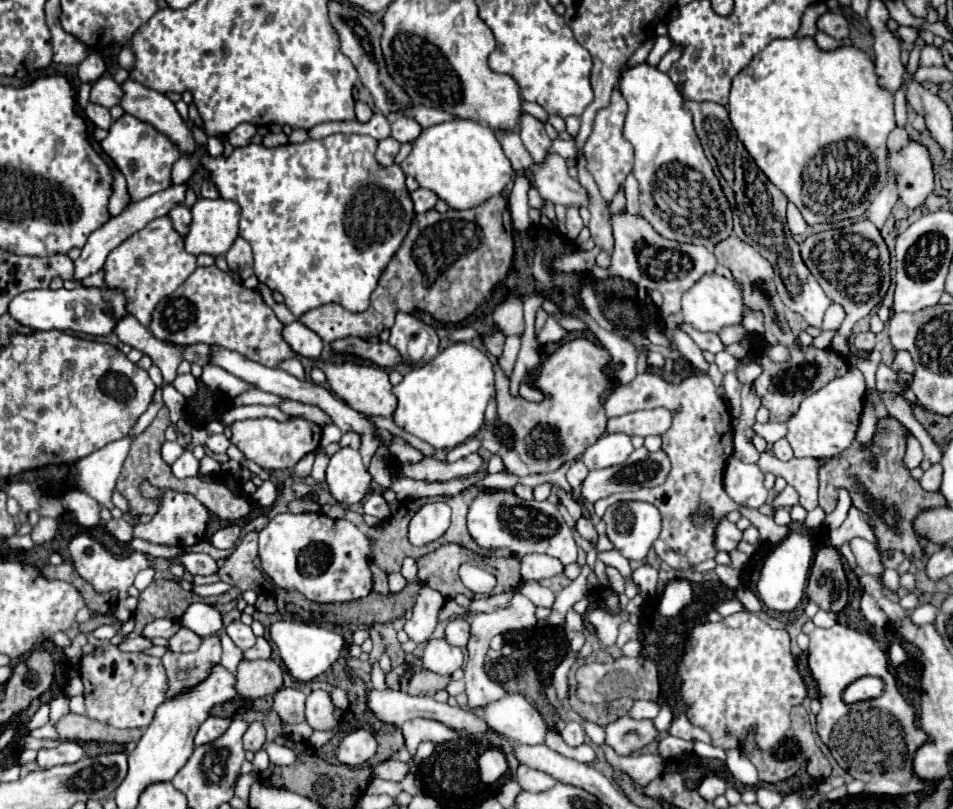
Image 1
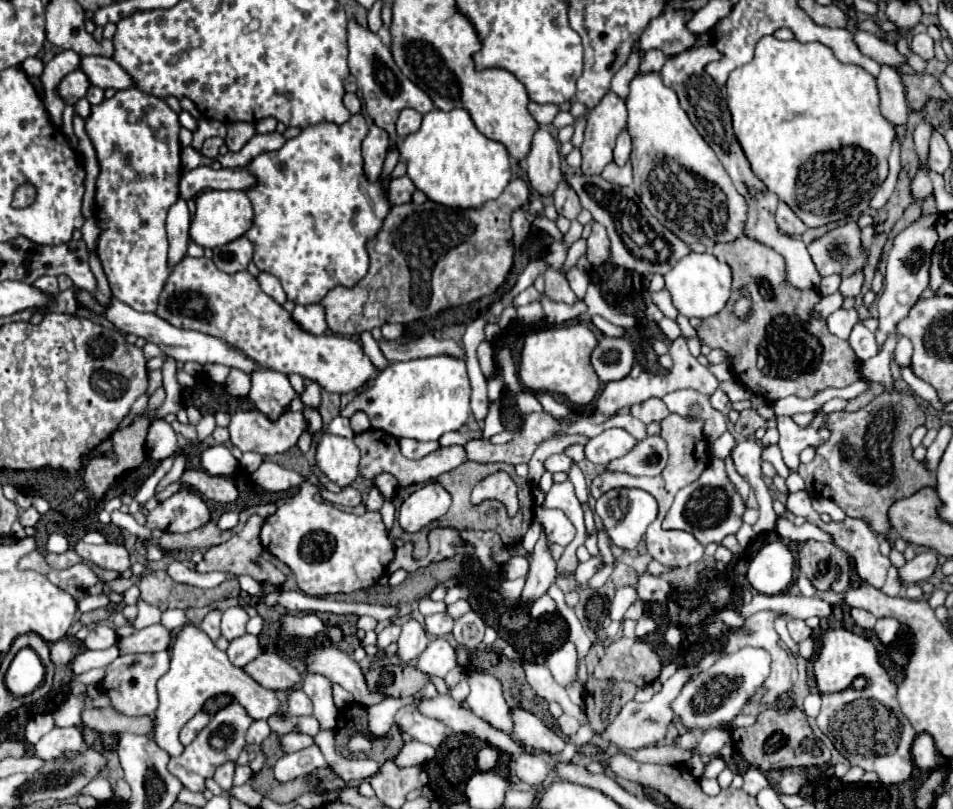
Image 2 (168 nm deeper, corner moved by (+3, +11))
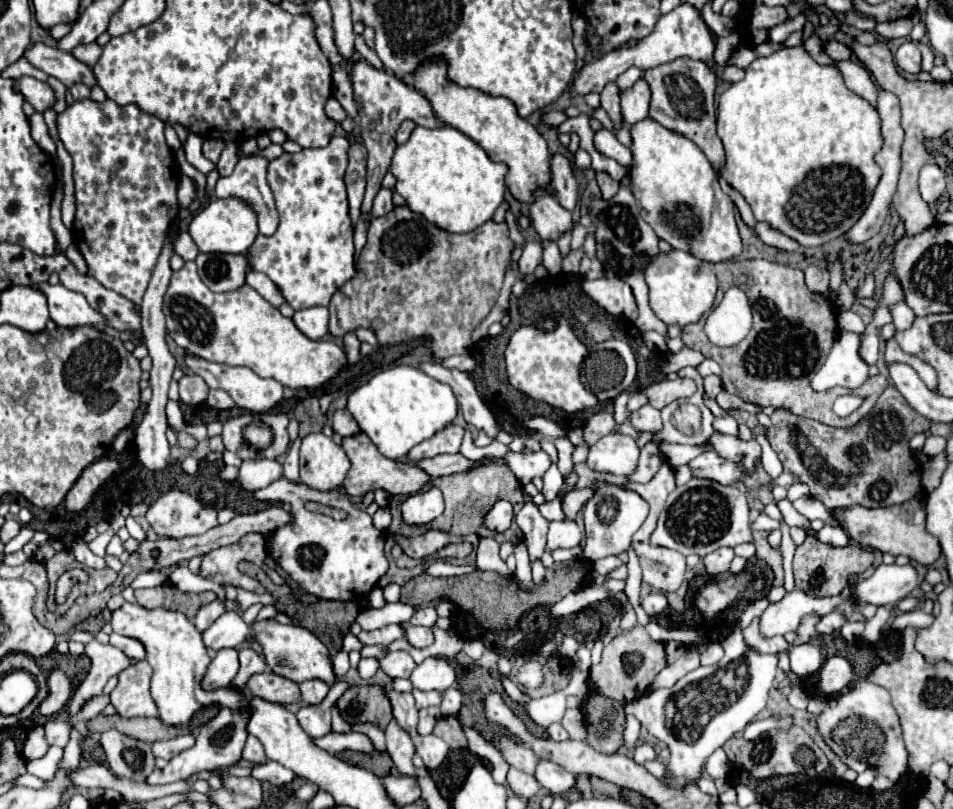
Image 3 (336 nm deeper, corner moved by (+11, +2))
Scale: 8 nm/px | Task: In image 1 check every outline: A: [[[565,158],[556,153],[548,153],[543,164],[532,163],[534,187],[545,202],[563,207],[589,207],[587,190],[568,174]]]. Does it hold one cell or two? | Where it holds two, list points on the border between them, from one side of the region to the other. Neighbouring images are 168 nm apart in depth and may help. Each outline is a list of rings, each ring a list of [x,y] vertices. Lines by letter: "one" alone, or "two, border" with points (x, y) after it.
A: one

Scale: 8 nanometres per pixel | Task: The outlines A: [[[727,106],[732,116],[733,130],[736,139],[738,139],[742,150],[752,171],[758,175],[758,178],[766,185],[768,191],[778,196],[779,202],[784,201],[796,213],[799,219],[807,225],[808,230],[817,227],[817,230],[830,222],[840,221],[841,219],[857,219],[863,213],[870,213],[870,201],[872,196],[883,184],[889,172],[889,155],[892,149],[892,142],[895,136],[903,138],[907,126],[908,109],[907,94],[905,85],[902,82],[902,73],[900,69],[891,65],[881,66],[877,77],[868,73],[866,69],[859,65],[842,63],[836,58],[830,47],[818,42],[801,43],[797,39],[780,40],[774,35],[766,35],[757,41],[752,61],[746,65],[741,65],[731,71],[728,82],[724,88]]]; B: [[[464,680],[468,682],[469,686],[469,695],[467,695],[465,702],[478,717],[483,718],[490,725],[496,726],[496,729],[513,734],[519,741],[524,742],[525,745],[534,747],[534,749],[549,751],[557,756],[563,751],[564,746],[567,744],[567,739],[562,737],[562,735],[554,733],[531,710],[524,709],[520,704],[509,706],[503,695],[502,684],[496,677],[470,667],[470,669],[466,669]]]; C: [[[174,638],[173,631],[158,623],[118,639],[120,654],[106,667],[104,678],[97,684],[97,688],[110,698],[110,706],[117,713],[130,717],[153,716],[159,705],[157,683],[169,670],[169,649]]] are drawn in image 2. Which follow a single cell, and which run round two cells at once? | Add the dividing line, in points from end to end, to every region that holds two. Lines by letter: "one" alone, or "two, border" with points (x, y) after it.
A: two, border (875, 78), (879, 97), (879, 111), (895, 128), (897, 135)
B: two, border (509, 706), (508, 716), (511, 719), (513, 733)
C: two, border (168, 650), (144, 652), (120, 654)

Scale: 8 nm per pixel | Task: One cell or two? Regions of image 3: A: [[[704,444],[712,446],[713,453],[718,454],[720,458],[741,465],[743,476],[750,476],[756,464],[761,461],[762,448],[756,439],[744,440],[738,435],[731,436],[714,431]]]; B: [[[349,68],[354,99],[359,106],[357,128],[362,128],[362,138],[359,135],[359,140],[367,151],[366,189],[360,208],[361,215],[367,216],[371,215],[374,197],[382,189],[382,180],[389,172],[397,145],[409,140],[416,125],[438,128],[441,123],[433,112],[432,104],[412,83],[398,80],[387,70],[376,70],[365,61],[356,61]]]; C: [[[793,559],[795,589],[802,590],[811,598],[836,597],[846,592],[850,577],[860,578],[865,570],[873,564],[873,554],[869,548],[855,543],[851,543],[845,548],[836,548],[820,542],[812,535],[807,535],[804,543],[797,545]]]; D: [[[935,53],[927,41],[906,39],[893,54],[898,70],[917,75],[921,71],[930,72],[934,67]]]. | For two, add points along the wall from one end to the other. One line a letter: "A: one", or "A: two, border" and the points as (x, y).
A: one
B: two, border (416, 124), (411, 119), (406, 119), (397, 128), (394, 136), (397, 144)
C: one
D: two, border (918, 42), (919, 67), (921, 70)

